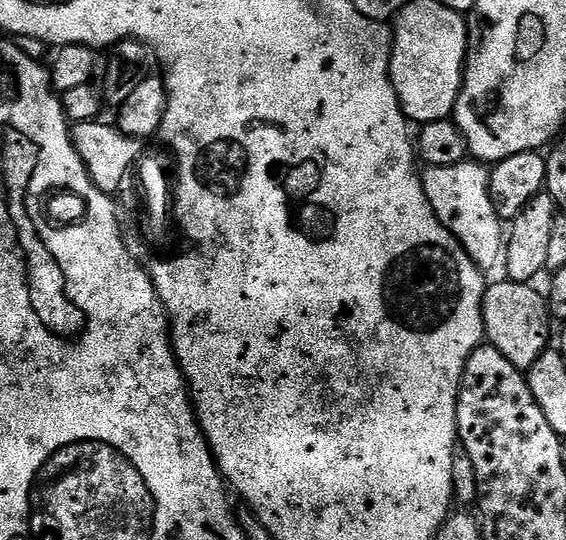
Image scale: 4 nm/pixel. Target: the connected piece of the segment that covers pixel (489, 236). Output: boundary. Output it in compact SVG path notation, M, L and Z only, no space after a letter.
M475 160L445 167L428 166L422 173L423 190L439 222L451 232L477 267L490 272L501 261L506 244L504 220L498 216L489 194L489 169Z

